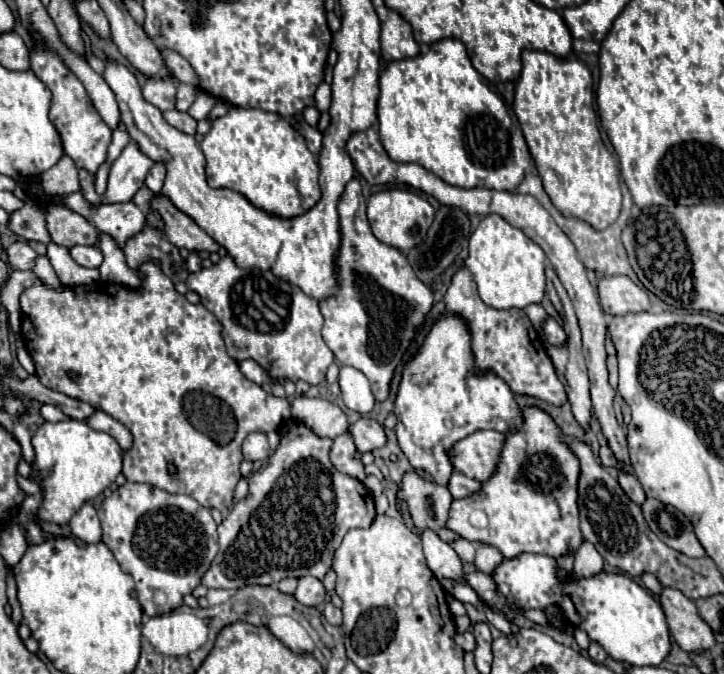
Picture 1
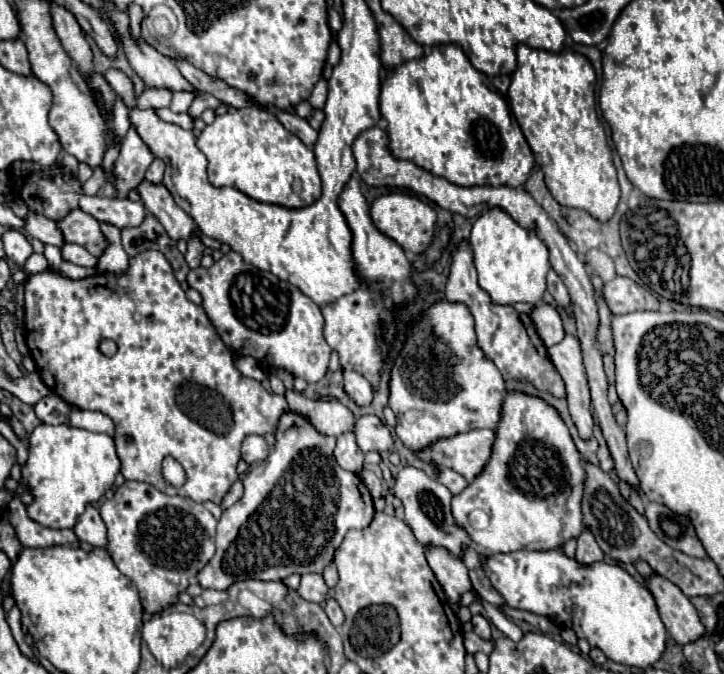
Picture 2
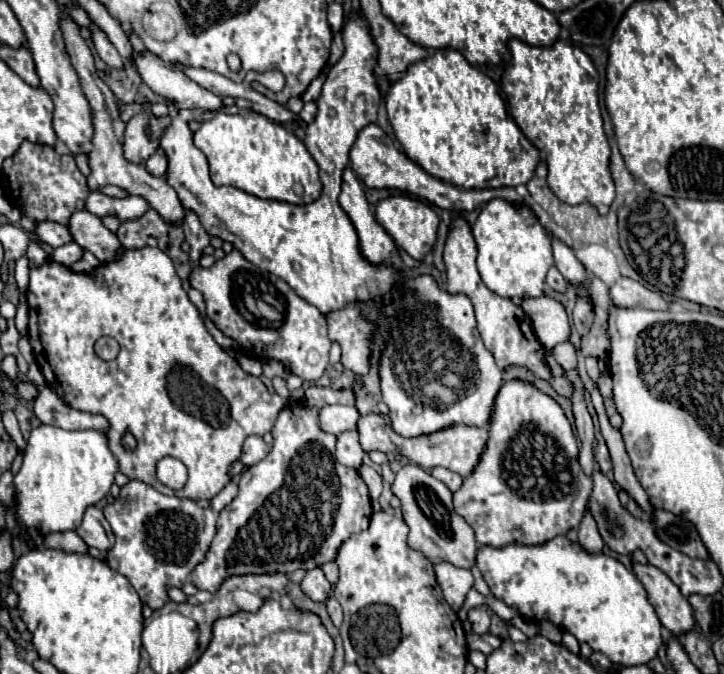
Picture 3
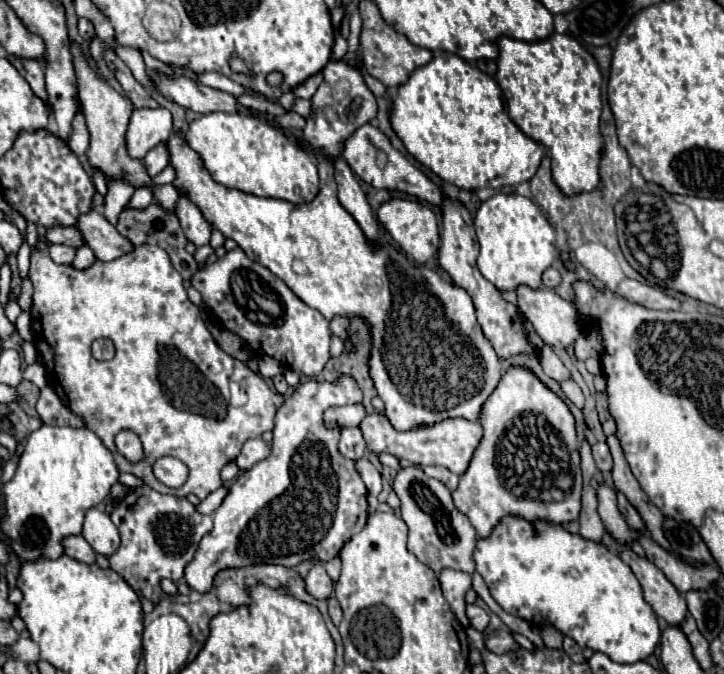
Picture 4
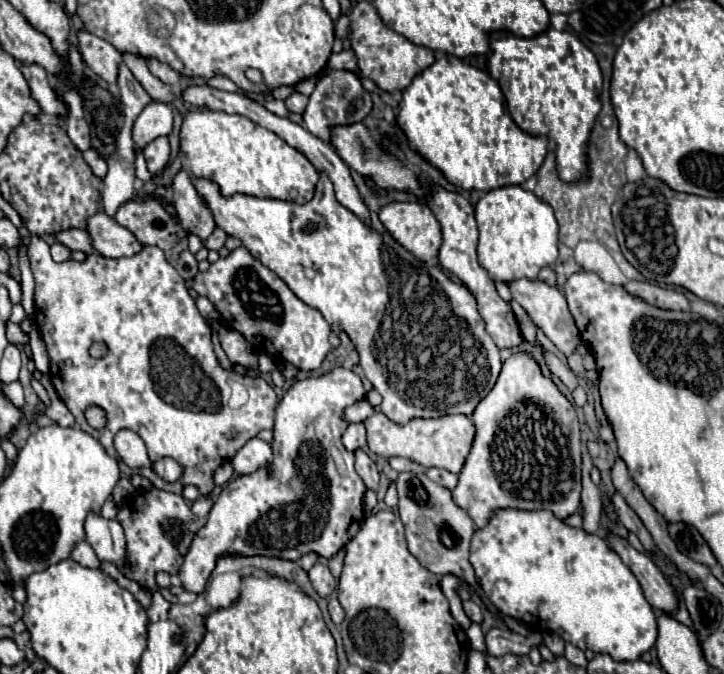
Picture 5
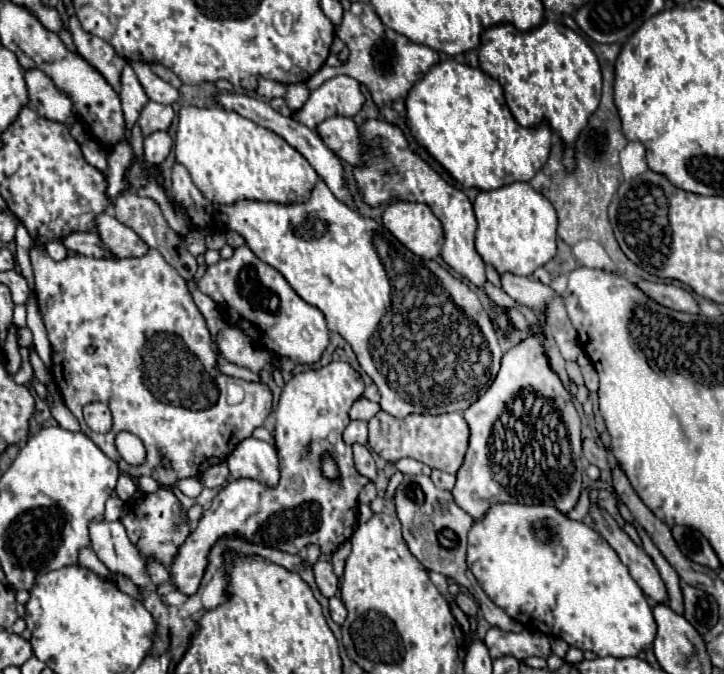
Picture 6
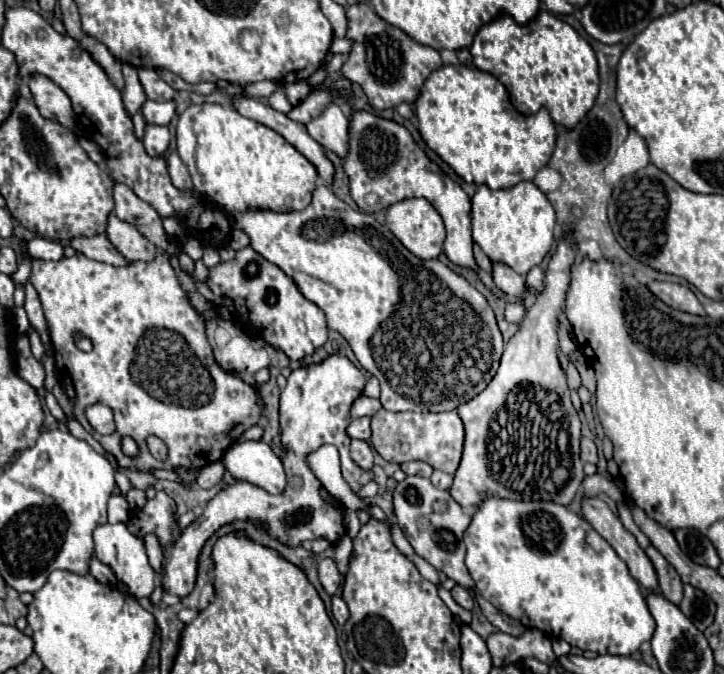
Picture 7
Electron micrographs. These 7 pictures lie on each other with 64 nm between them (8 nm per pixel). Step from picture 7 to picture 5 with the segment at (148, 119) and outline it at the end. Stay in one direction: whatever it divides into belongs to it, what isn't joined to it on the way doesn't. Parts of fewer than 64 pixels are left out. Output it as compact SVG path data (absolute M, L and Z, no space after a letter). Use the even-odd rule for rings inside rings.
M162 102L148 104L132 126L132 142L134 150L142 152L144 144L150 144L152 140L160 136L168 136L172 132L172 112Z

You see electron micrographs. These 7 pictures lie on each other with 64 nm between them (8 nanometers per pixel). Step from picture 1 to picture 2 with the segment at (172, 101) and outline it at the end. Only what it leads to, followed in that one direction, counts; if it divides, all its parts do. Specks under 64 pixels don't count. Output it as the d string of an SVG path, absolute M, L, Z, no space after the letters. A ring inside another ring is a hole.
M148 86L148 88L138 96L138 106L140 106L140 108L150 108L150 106L168 108L170 102L172 102L172 90L168 90L168 88Z

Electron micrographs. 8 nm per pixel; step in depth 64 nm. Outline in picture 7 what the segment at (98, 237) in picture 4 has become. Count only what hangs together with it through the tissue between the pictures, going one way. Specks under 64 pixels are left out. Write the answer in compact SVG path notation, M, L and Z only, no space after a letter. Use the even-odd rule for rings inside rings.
M114 214L108 216L106 236L126 260L152 260L158 252L132 224L116 218Z

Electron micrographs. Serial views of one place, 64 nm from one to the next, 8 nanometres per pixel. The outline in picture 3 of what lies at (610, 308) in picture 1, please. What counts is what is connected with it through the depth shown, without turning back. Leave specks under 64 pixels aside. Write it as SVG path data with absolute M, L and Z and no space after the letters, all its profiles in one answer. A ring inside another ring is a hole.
M620 278L610 288L610 300L616 308L646 308L646 310L666 310L666 300L654 292L642 286L640 282L634 282L630 278Z

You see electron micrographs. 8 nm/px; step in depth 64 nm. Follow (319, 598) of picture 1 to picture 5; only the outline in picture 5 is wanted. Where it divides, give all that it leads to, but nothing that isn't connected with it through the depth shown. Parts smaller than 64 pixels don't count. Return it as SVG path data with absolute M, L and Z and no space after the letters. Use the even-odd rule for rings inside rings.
M316 562L312 566L312 570L308 572L308 578L310 578L312 588L318 592L320 598L328 598L336 588L336 580L332 578L332 574L324 562Z

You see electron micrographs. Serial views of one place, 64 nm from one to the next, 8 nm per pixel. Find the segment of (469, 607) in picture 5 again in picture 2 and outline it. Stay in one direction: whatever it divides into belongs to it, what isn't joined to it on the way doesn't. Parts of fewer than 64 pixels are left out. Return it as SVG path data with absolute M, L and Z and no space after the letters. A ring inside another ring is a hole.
M472 616L472 624L474 624L474 632L482 640L490 640L490 622L484 616Z

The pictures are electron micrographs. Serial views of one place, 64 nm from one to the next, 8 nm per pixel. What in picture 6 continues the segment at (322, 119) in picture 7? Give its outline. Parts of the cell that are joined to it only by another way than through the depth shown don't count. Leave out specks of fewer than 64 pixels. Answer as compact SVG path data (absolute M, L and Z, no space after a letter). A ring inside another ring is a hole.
M334 116L324 120L318 128L316 128L318 136L324 140L324 144L344 162L348 162L350 166L362 168L362 140L360 140L360 130L354 124L354 120L344 118L344 116Z

